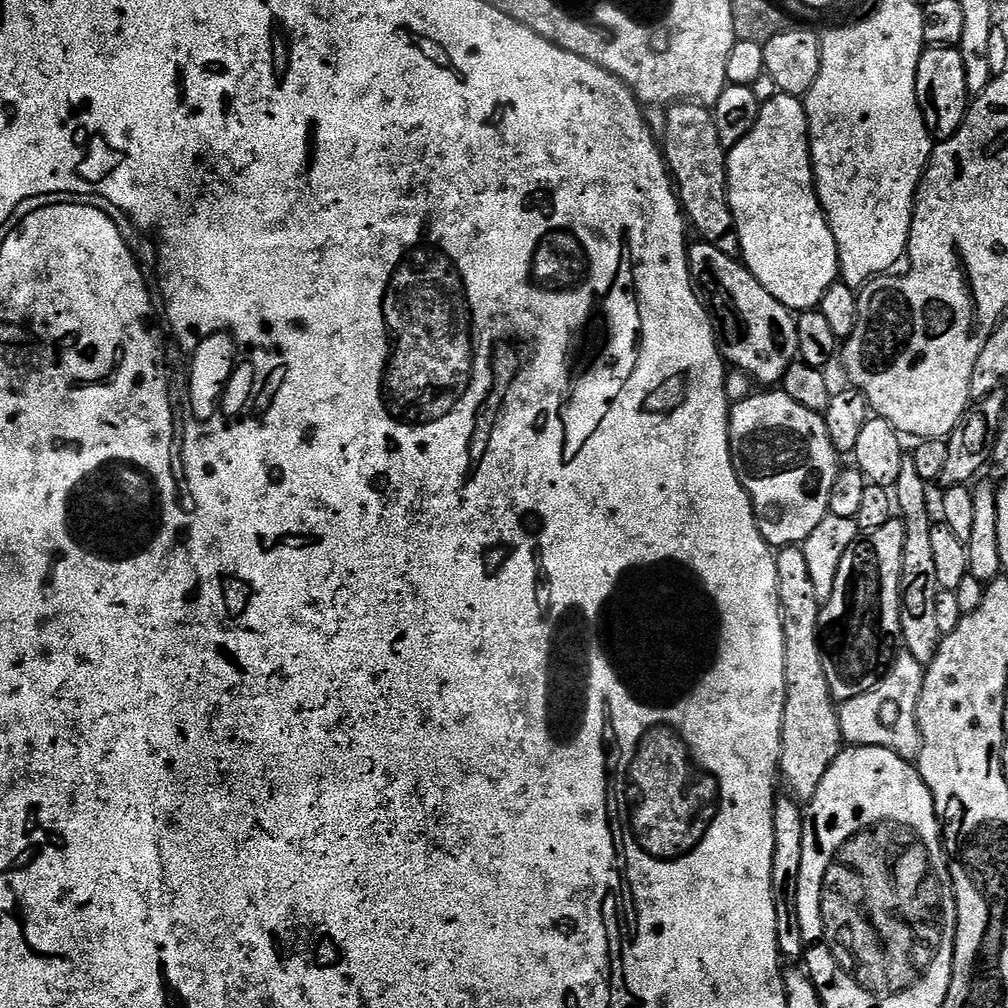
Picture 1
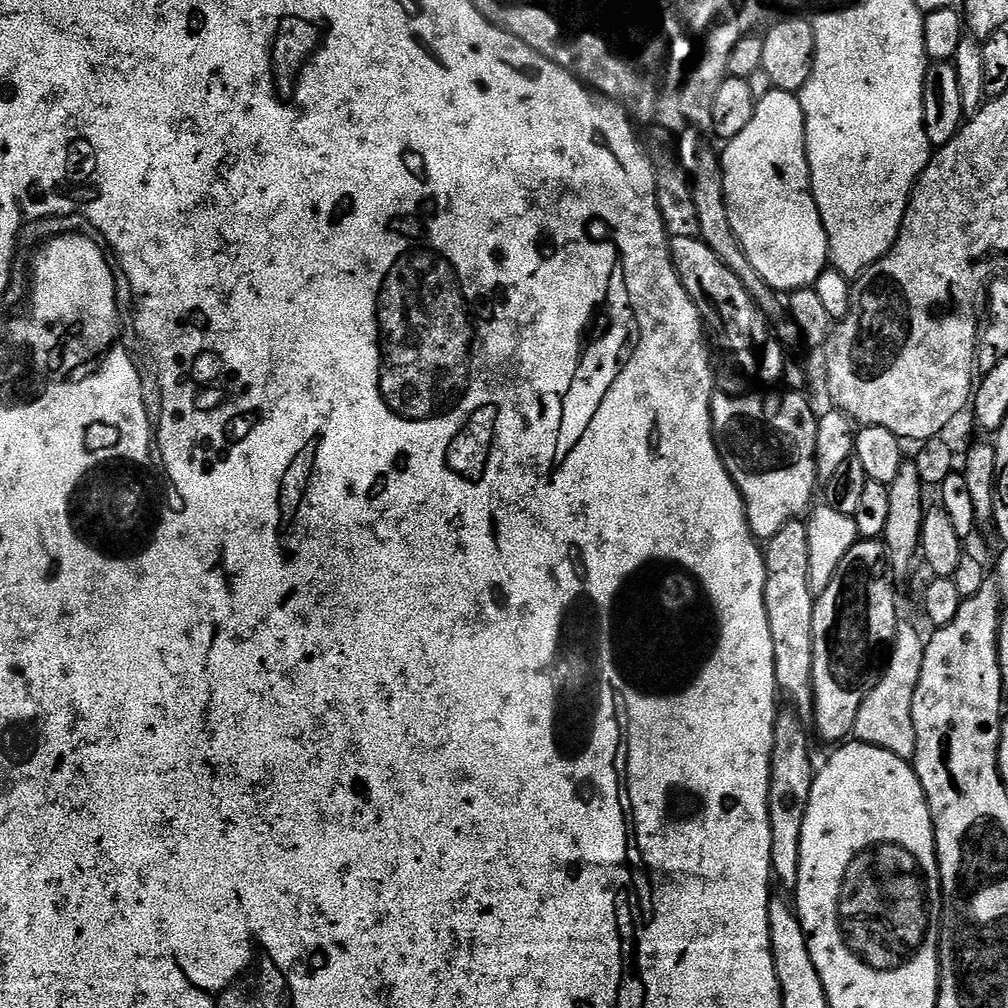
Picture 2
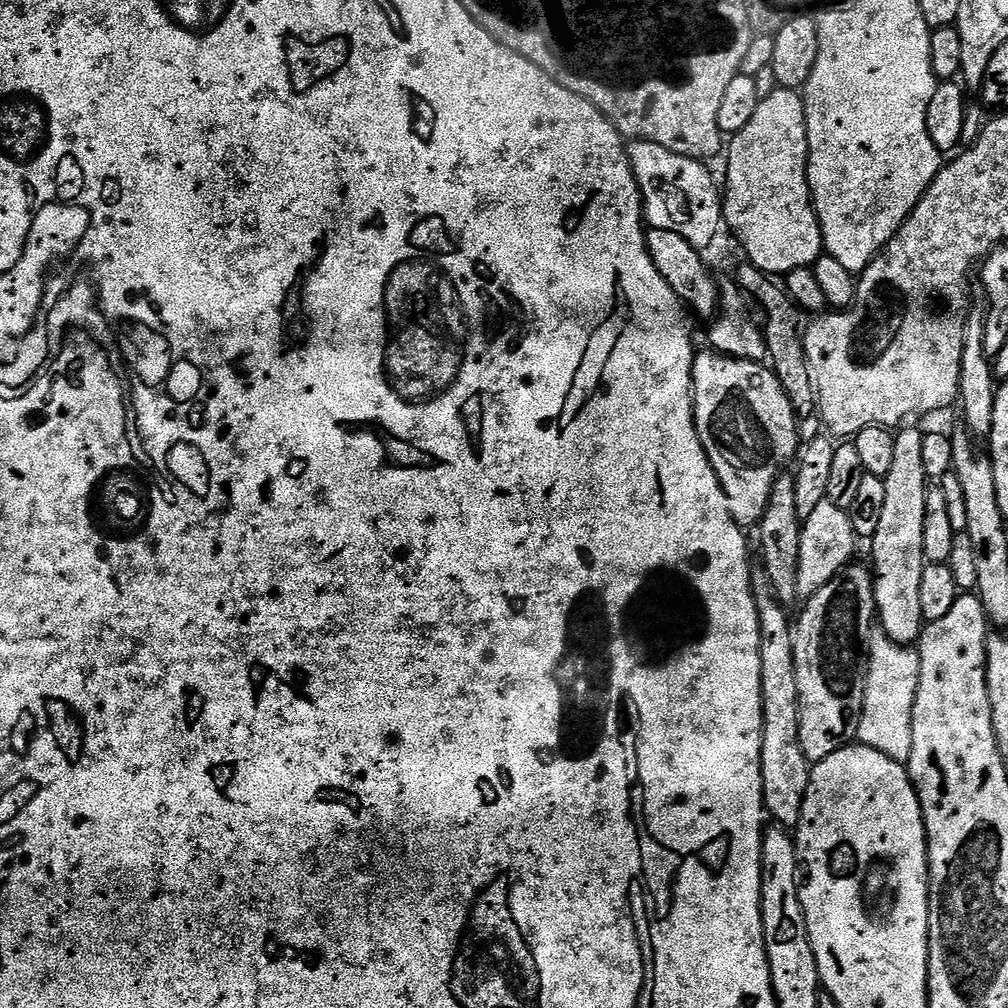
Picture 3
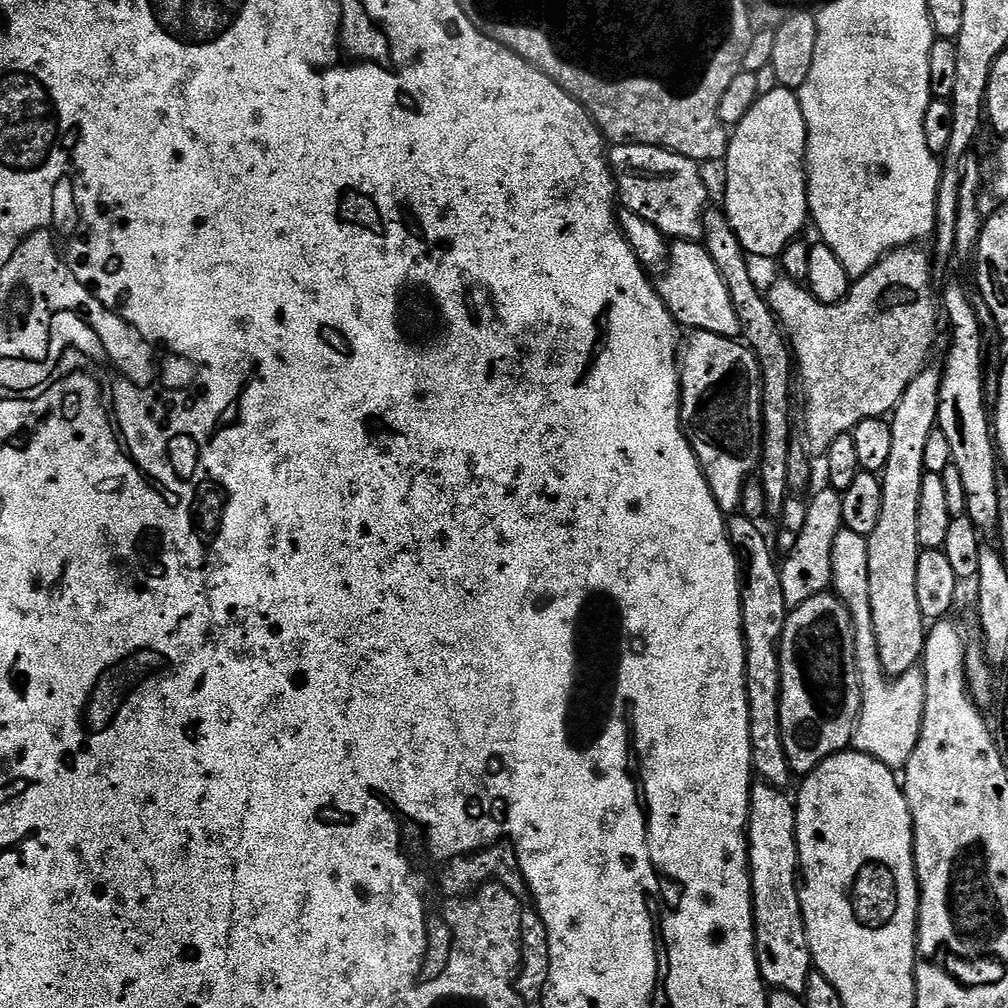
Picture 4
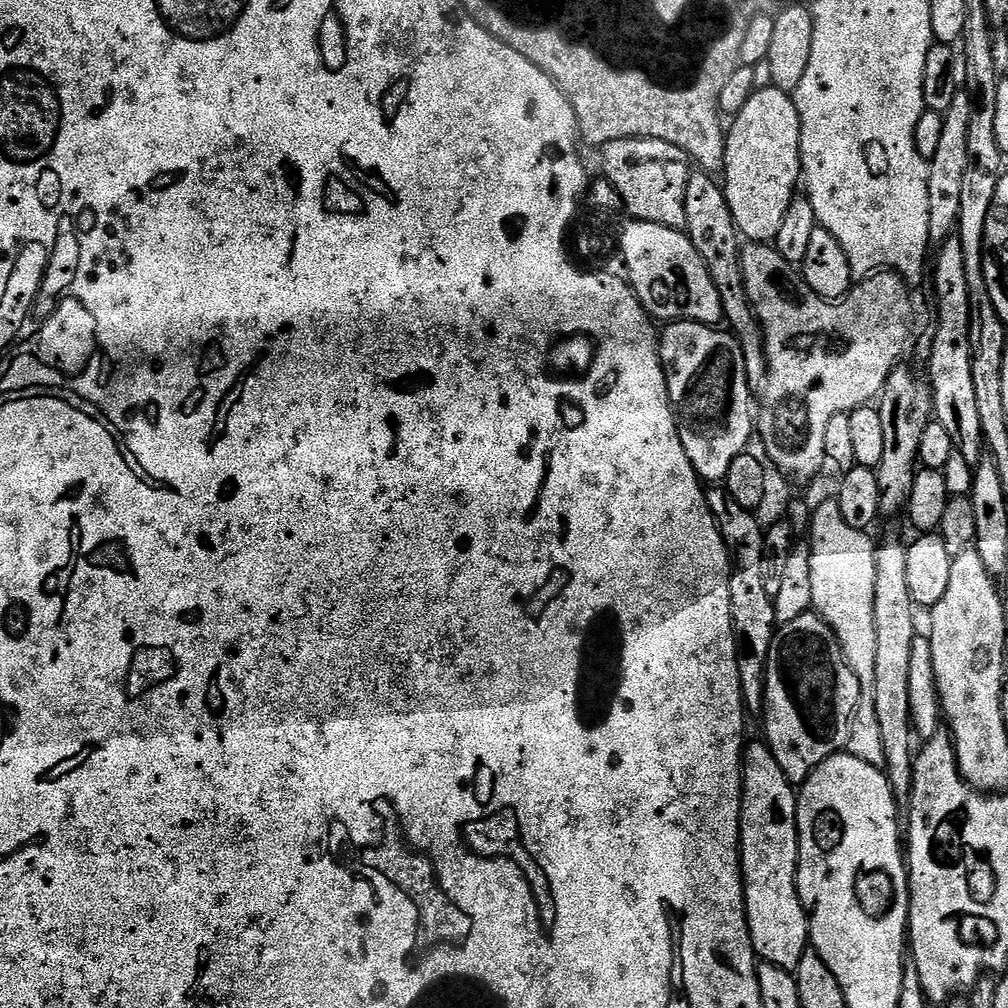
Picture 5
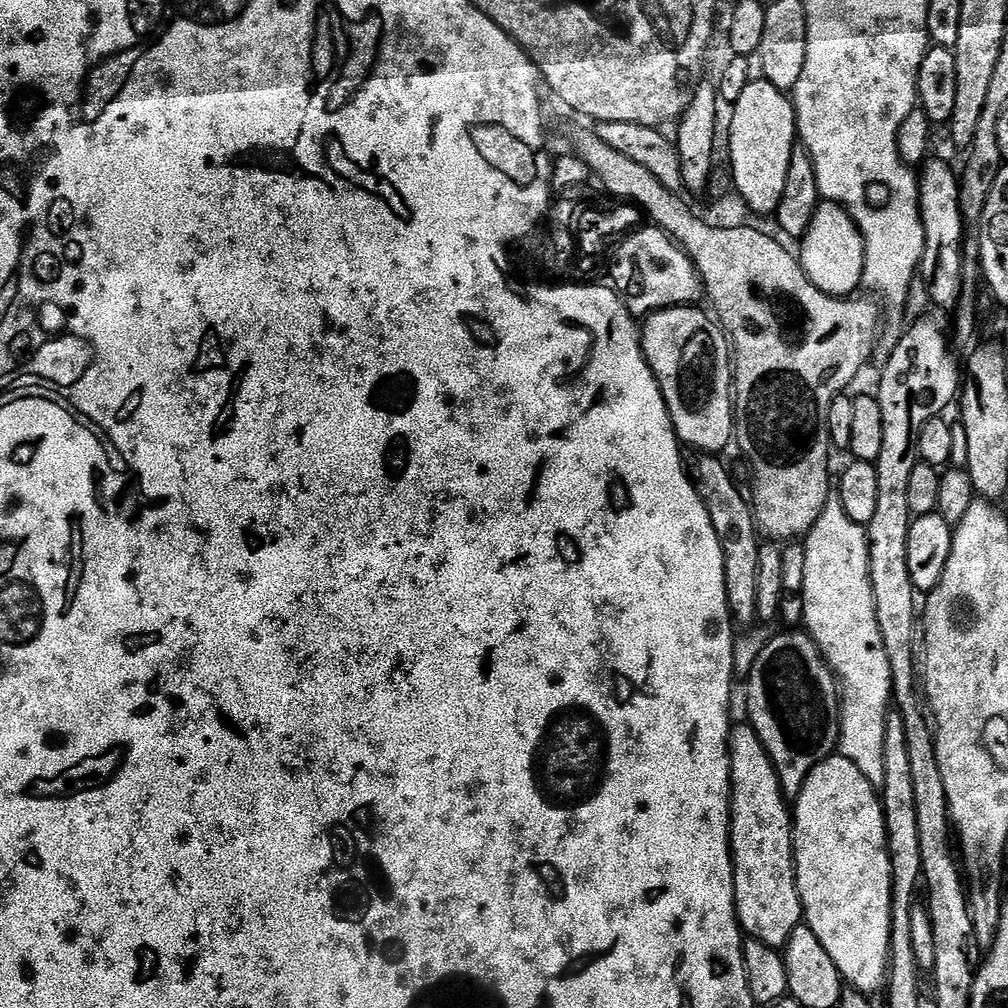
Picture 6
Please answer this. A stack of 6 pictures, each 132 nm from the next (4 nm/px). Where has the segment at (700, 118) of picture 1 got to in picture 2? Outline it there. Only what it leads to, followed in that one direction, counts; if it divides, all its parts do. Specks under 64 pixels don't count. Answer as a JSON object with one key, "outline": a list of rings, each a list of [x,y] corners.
{"outline":[[[689,130],[679,133],[677,140],[680,141],[677,142],[676,148],[674,147],[680,169],[687,176],[688,185],[692,191],[694,210],[700,227],[699,239],[703,240],[706,246],[710,246],[710,250],[714,250],[714,254],[718,254],[718,258],[722,258],[722,262],[730,270],[730,274],[734,274],[734,278],[738,278],[738,282],[742,282],[742,286],[746,286],[746,290],[752,295],[752,301],[774,325],[775,339],[785,346],[791,346],[798,342],[800,344],[802,337],[799,326],[789,317],[785,305],[781,301],[780,304],[776,301],[778,296],[773,288],[760,277],[758,270],[754,270],[754,266],[750,266],[750,258],[746,258],[746,254],[730,226],[730,214],[726,210],[726,194],[724,193],[724,167],[720,164],[717,149],[715,152],[708,145],[707,139],[709,140],[707,135],[696,130]]]}

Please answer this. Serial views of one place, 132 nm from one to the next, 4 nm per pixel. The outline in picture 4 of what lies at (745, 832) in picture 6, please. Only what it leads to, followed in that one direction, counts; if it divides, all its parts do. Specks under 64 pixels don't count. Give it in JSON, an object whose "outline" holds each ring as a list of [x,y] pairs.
{"outline":[[[763,782],[752,785],[748,803],[748,866],[752,874],[752,917],[756,923],[756,957],[760,977],[772,990],[790,990],[803,996],[810,974],[814,970],[812,951],[800,909],[798,865],[800,851],[796,848],[796,806],[791,795]]]}

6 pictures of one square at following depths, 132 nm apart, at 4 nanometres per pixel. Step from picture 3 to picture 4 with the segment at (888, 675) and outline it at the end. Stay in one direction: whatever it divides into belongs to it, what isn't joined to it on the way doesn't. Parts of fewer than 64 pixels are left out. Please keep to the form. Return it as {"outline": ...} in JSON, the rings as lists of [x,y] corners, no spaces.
{"outline":[[[846,527],[841,528],[838,538],[834,538],[832,588],[852,615],[856,665],[860,671],[862,702],[860,703],[860,717],[856,719],[856,733],[852,736],[851,747],[857,752],[882,762],[888,768],[902,770],[910,762],[910,754],[914,754],[914,746],[918,746],[924,717],[924,701],[920,698],[892,700],[892,688],[888,685],[891,684],[890,678],[882,670],[882,662],[878,658],[878,646],[874,638],[874,622],[870,610],[868,541],[862,534],[854,534]]]}

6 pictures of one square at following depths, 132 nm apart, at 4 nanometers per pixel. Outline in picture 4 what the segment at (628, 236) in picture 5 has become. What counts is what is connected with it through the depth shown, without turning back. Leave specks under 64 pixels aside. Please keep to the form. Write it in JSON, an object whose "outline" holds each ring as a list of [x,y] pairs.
{"outline":[[[677,239],[669,247],[668,262],[663,269],[664,277],[658,280],[658,291],[662,302],[670,310],[670,314],[676,320],[677,325],[697,332],[709,332],[719,336],[733,338],[741,335],[740,319],[734,310],[734,302],[730,302],[730,290],[726,290],[726,282],[722,282],[722,274],[718,274],[718,266],[714,266],[714,258],[710,258],[708,249],[703,243],[694,240]]]}

